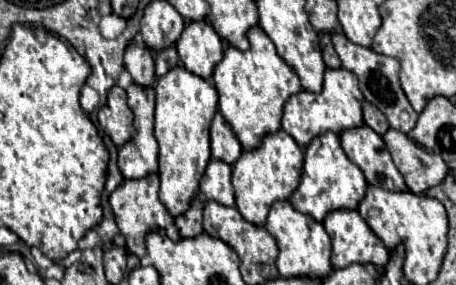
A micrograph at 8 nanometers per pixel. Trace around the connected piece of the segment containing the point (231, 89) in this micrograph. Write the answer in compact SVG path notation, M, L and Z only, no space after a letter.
M259 25L247 31L249 49L239 51L235 45L227 45L223 59L213 69L213 85L219 93L219 111L233 127L243 149L251 149L267 129L281 127L283 103L291 93L299 93L301 83L297 73L277 55L273 41L263 33Z

